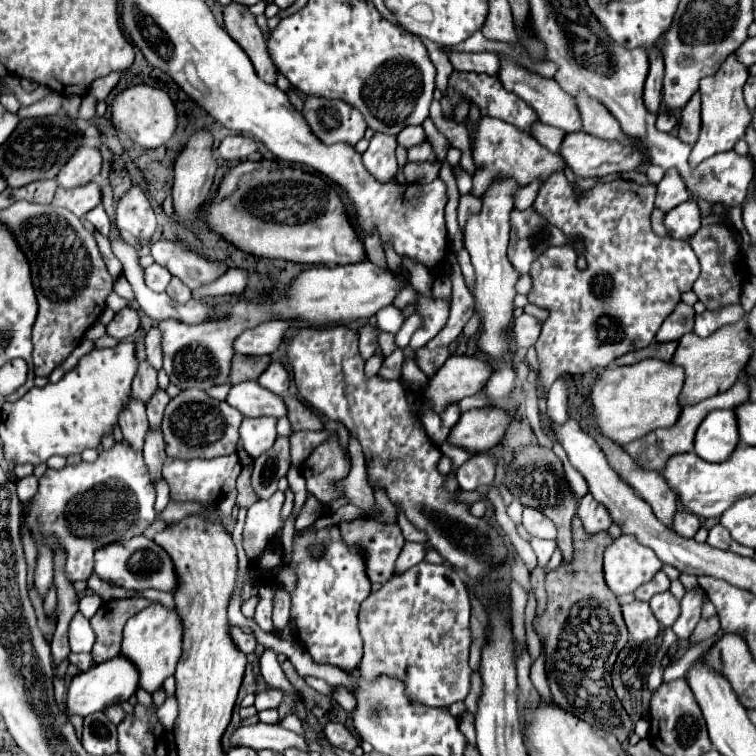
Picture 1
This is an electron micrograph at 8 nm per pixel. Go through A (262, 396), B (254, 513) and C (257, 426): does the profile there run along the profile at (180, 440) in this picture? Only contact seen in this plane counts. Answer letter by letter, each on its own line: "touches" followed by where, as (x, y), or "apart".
A: touches (234, 408)
B: apart
C: touches (239, 428)

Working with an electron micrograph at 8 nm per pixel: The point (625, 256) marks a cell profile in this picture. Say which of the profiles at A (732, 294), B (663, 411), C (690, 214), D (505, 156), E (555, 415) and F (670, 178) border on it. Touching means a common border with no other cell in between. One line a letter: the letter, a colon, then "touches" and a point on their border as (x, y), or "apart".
A: touches (698, 262)
B: touches (605, 366)
C: touches (675, 238)
D: touches (552, 173)
E: touches (552, 384)
F: touches (655, 195)

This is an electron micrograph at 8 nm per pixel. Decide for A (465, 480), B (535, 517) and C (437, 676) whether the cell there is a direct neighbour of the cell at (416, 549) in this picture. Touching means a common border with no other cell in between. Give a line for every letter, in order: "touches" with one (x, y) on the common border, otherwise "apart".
A: apart
B: apart
C: touches (409, 568)

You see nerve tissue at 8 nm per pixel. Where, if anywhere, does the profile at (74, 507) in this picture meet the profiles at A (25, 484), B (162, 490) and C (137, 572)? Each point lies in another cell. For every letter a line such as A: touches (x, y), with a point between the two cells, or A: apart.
A: touches (37, 491)
B: touches (155, 499)
C: touches (107, 544)

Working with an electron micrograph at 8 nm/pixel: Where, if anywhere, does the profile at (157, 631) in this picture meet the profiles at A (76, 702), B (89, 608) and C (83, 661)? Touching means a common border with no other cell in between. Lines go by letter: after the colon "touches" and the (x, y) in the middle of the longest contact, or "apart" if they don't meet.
A: touches (135, 667)
B: apart
C: apart

